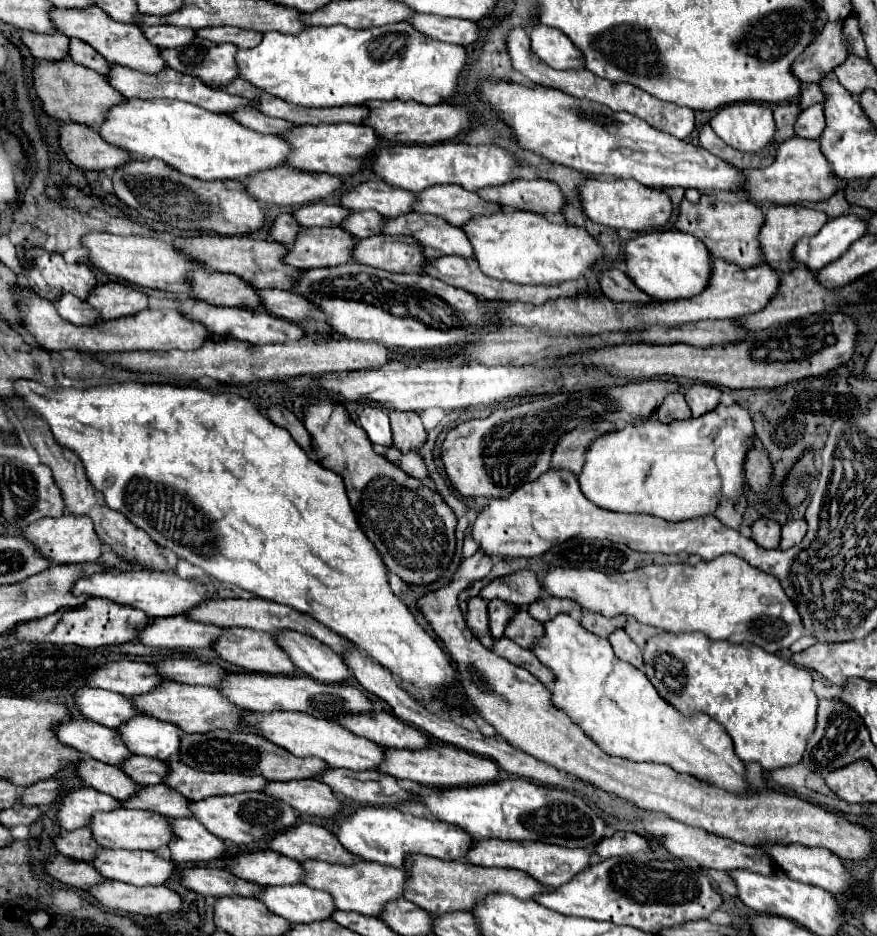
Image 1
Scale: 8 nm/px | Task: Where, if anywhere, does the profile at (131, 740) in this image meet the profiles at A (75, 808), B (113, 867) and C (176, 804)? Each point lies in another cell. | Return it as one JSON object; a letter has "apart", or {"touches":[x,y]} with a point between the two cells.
{"A":"apart","B":"apart","C":"apart"}

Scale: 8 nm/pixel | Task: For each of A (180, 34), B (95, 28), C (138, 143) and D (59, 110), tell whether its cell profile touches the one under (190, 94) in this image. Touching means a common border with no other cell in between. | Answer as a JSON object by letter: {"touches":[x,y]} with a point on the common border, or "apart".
{"A":"apart","B":{"touches":[137,70]},"C":{"touches":[178,100]},"D":{"touches":[113,88]}}

